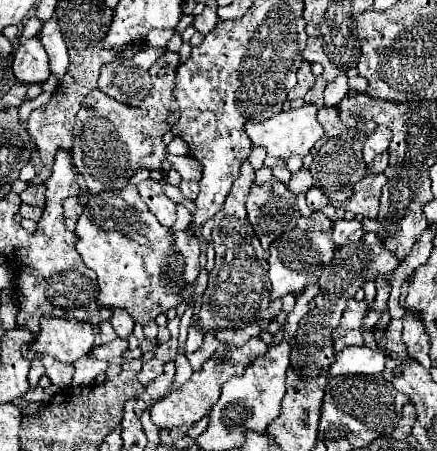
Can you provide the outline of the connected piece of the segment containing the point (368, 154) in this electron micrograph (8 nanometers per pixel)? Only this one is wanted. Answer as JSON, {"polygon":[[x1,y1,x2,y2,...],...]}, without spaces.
{"polygon":[[377,126,377,132,373,132,373,136,369,136,369,140,365,140,365,148,363,148,365,164,371,164,377,154,387,152,387,148,391,144,391,136,393,134,387,126]]}

